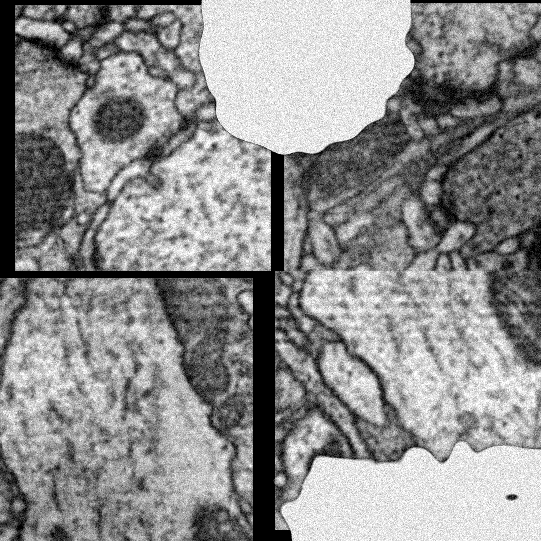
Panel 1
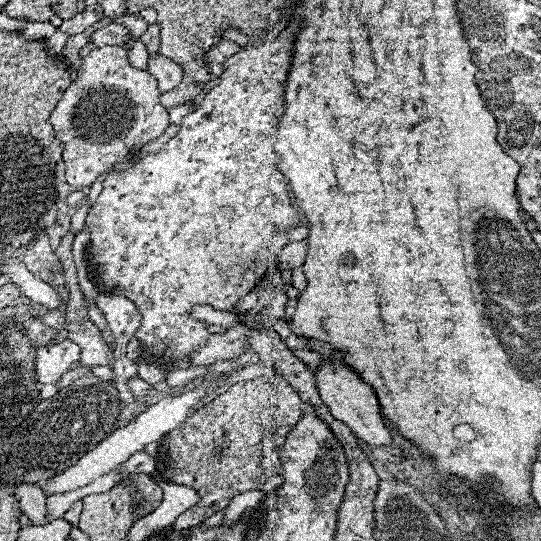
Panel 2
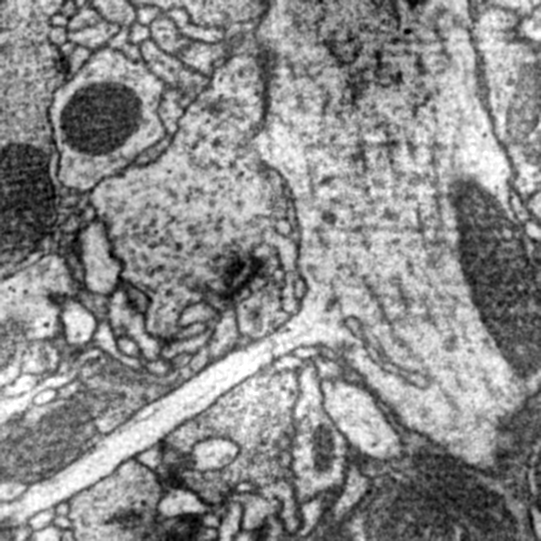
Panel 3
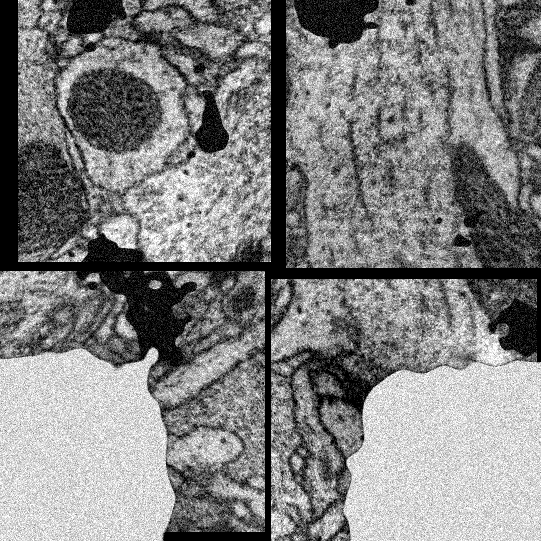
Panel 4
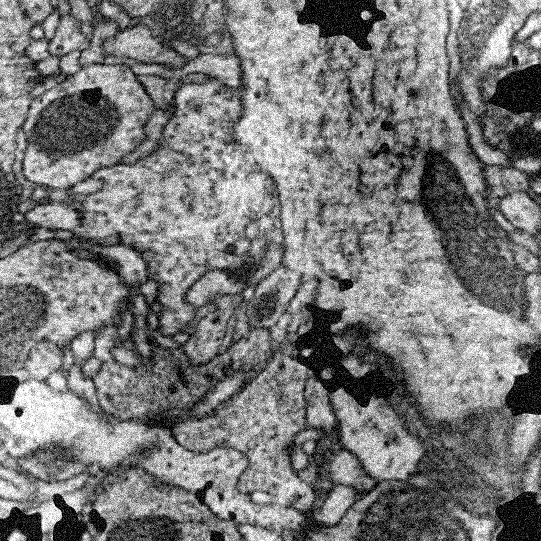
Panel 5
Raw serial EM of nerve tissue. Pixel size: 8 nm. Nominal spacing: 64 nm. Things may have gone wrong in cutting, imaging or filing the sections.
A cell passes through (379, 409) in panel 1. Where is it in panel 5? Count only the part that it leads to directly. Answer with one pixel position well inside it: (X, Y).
(385, 450)

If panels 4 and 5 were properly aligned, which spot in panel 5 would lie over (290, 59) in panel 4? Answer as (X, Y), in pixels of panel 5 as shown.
(247, 61)

